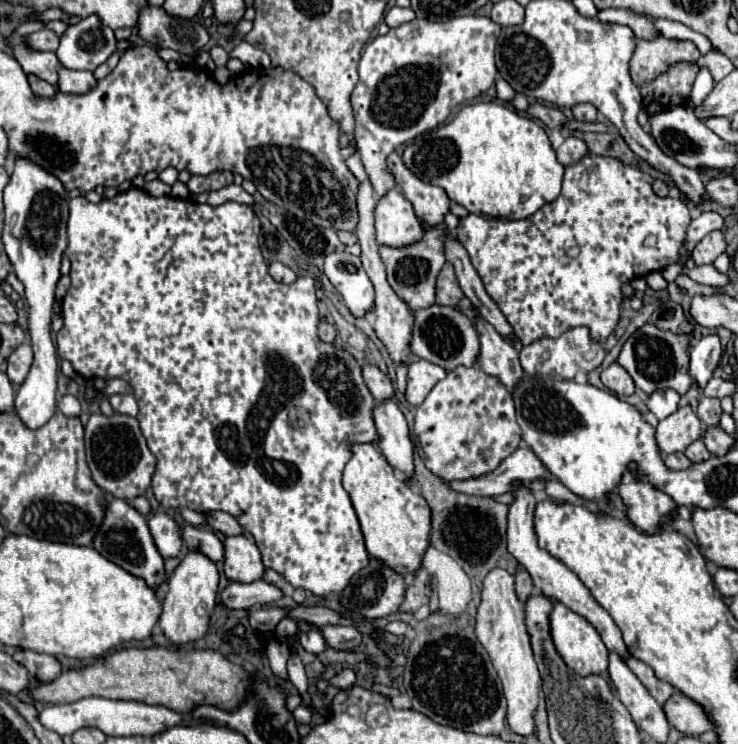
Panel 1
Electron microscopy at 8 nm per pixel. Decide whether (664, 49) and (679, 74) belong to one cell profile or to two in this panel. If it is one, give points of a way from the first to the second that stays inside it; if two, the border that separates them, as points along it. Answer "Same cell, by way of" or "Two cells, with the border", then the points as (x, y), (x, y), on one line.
Two cells, with the border (639, 87), (645, 82), (650, 82), (659, 77), (659, 74), (666, 73), (667, 68), (674, 65), (675, 62), (697, 61)

